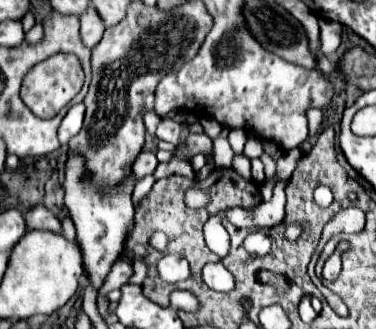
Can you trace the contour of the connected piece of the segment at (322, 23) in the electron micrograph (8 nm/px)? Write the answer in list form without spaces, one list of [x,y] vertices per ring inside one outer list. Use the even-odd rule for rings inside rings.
[[[323,17],[318,18],[320,28],[321,51],[323,55],[331,55],[337,51],[341,43],[341,25]]]

